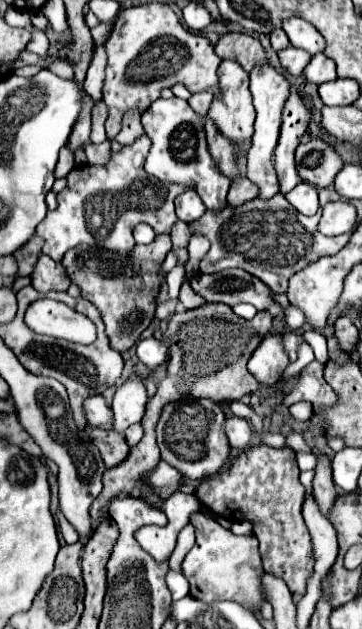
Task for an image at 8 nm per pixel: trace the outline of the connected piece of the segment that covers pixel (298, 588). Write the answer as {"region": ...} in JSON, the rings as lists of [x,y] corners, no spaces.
{"region":[[[260,445],[242,453],[228,471],[202,481],[194,491],[196,499],[214,515],[252,523],[252,533],[260,543],[264,571],[284,579],[294,597],[306,593],[308,579],[314,573],[312,539],[302,517],[306,489],[298,473],[300,469],[292,449]]]}

